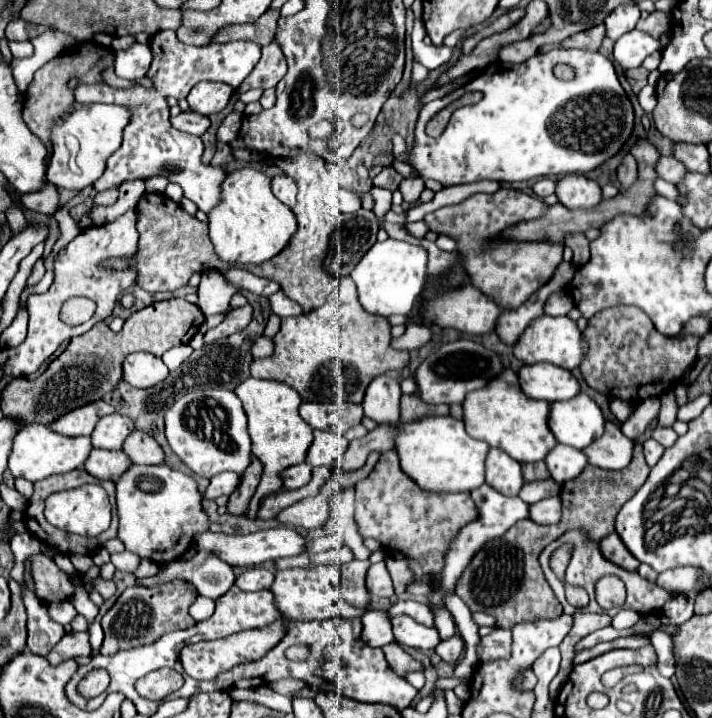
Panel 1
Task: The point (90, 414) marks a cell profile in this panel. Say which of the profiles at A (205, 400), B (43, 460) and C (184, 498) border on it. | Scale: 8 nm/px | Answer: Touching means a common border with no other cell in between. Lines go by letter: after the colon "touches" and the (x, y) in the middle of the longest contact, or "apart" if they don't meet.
A: apart
B: touches (65, 435)
C: apart

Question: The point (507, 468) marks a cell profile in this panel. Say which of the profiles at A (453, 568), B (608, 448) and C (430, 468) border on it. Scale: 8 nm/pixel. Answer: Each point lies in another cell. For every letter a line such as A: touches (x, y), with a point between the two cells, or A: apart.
A: touches (499, 491)
B: apart
C: touches (484, 464)

